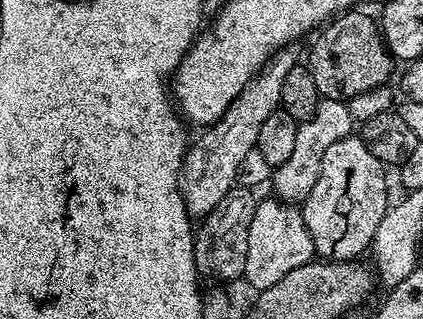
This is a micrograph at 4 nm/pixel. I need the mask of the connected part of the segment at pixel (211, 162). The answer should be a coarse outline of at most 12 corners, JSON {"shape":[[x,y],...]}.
{"shape":[[292,46],[270,57],[188,144],[181,186],[204,217],[238,186],[259,129],[280,108]]}

